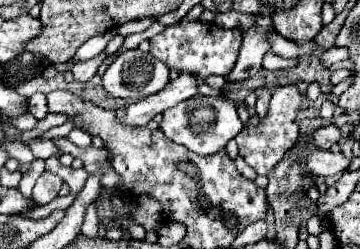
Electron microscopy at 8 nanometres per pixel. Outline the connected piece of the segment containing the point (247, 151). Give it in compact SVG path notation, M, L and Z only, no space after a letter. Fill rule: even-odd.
M281 85L281 87L277 87L273 91L267 115L257 125L245 125L239 131L239 135L235 137L235 141L239 145L239 153L243 155L247 165L257 171L257 175L267 175L275 167L275 163L297 143L299 129L297 129L295 117L297 117L299 109L301 109L301 101L303 101L303 95L299 93L297 85Z

